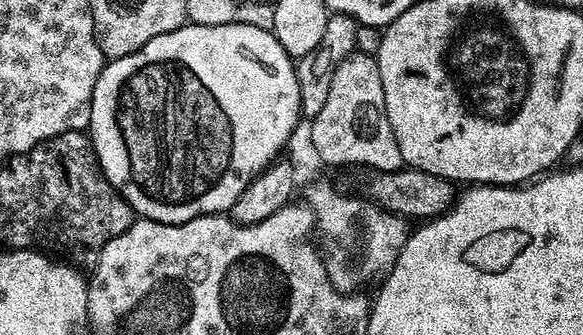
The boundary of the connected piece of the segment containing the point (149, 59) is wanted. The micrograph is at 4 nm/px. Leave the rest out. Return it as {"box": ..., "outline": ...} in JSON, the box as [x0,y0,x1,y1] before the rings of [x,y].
{"box":[87,22,302,224],"outline":[[[187,22],[174,32],[151,38],[151,42],[135,50],[135,54],[127,54],[123,58],[106,63],[99,74],[99,82],[95,82],[87,135],[93,144],[93,153],[97,155],[97,164],[107,182],[111,182],[113,189],[128,201],[138,217],[164,224],[182,224],[191,218],[228,213],[239,194],[247,190],[250,182],[284,153],[281,151],[284,150],[285,143],[292,138],[297,123],[302,123],[302,120],[297,65],[294,57],[284,49],[272,30],[236,22],[223,26],[199,26]]]}

